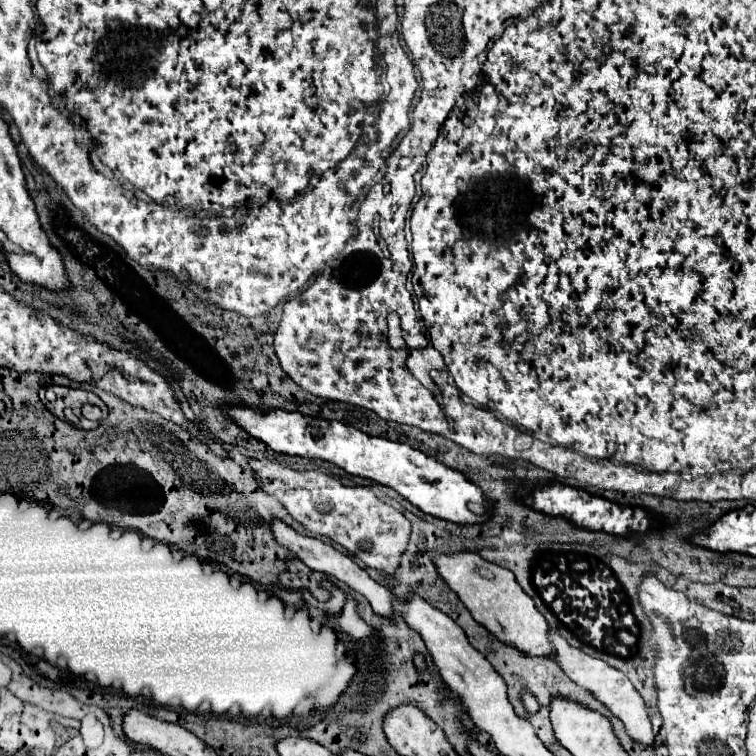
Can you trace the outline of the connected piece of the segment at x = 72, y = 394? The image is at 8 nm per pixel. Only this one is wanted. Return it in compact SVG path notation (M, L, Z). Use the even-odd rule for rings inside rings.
M45 385L41 387L39 391L39 397L41 401L47 405L47 409L63 419L63 409L65 407L71 407L73 413L79 417L79 427L83 429L95 429L99 423L97 421L87 421L83 415L81 415L81 407L85 403L91 403L91 405L97 405L101 411L103 411L103 419L107 417L107 407L105 403L91 391L83 391L83 389L71 389L71 387L61 387L61 385Z

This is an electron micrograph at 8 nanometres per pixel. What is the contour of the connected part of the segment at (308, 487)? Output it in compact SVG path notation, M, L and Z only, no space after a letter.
M247 459L247 465L261 477L265 491L269 495L277 497L279 503L289 511L289 515L295 521L299 521L307 531L311 531L313 535L329 537L331 541L335 541L337 545L347 549L351 555L361 559L371 569L385 571L387 575L393 575L397 571L397 567L401 563L401 555L405 553L407 543L409 543L411 523L403 513L399 513L393 507L389 507L387 503L379 501L373 491L361 486L345 486L339 479L327 477L321 471L295 471L295 469L287 469L277 463L269 463L269 461L251 461L249 463L249 459Z

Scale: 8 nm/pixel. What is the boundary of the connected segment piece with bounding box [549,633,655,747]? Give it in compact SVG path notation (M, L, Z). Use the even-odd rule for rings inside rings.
M553 633L549 639L551 639L551 643L555 647L555 653L557 653L555 661L565 671L565 675L569 679L573 679L573 683L577 683L579 687L591 691L595 695L595 699L599 699L625 725L625 731L631 739L635 739L637 743L643 743L645 747L653 747L655 745L655 735L651 731L651 721L649 721L649 715L647 715L647 707L645 707L645 701L641 699L641 695L637 693L637 689L631 685L631 681L621 671L615 671L613 667L609 667L605 661L595 659L595 657L575 649L575 647L571 647L561 635Z

